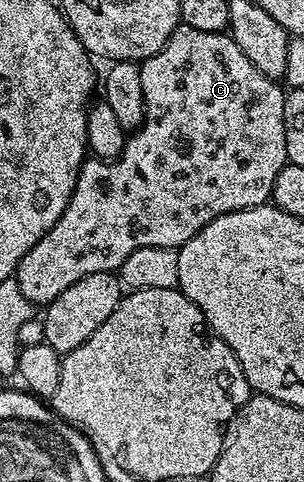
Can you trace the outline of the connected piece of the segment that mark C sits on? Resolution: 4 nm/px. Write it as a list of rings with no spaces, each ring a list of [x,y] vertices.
[[[182,23],[177,27],[172,33],[172,37],[168,37],[168,45],[164,45],[164,49],[160,49],[160,53],[156,53],[156,57],[143,59],[140,66],[142,68],[140,85],[144,91],[144,109],[146,110],[142,126],[127,138],[118,158],[109,160],[109,162],[104,159],[87,158],[76,177],[76,189],[72,193],[70,204],[66,206],[64,213],[60,213],[60,221],[56,221],[56,225],[52,225],[52,229],[48,229],[48,233],[44,233],[44,237],[40,237],[40,241],[36,241],[36,245],[32,245],[32,249],[28,249],[28,253],[24,253],[24,257],[20,261],[16,272],[20,293],[24,293],[24,297],[28,297],[28,301],[32,304],[50,303],[56,297],[60,297],[60,293],[64,293],[64,289],[68,289],[68,285],[80,281],[80,277],[88,277],[88,273],[117,272],[124,260],[132,253],[136,253],[136,249],[183,247],[189,239],[196,237],[196,233],[200,233],[200,229],[204,229],[204,225],[208,225],[208,221],[216,221],[216,217],[220,217],[224,213],[261,207],[271,202],[270,194],[274,188],[276,177],[280,173],[280,169],[284,169],[287,164],[284,149],[284,97],[286,91],[278,88],[279,84],[275,80],[264,77],[264,73],[260,73],[260,69],[256,69],[256,65],[252,65],[252,61],[248,61],[248,57],[244,57],[240,45],[236,45],[236,41],[230,34],[221,31],[192,29],[192,25],[187,23]]]

